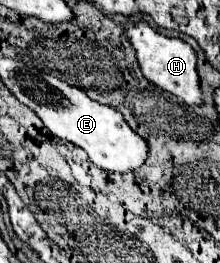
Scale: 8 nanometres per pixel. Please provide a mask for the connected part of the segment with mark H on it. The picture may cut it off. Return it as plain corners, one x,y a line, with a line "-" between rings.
137,22
137,24
129,26
125,32
127,32
127,36
133,42
133,48
137,52
141,72
151,84
175,94
177,98
181,98
189,106
201,106
203,104
201,78
197,74
197,54
191,48
191,44
183,42
181,38
167,38
167,36
155,32
145,22

